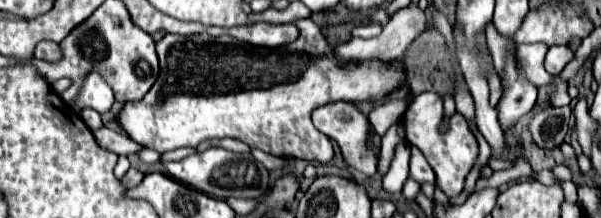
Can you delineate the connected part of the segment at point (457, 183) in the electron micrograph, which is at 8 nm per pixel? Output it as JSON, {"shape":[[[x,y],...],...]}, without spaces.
{"shape":[[[422,92],[420,96],[414,98],[414,102],[410,102],[408,112],[404,114],[402,122],[408,130],[408,142],[418,146],[424,154],[424,158],[428,160],[428,164],[432,166],[432,170],[438,176],[438,186],[446,192],[446,196],[456,196],[460,194],[460,190],[464,188],[464,180],[470,172],[470,168],[474,166],[476,158],[478,158],[478,146],[476,146],[476,138],[474,134],[468,130],[468,124],[464,120],[462,114],[454,114],[450,118],[450,128],[446,134],[438,132],[438,126],[442,122],[444,116],[444,108],[442,108],[442,98],[434,92]]]}

